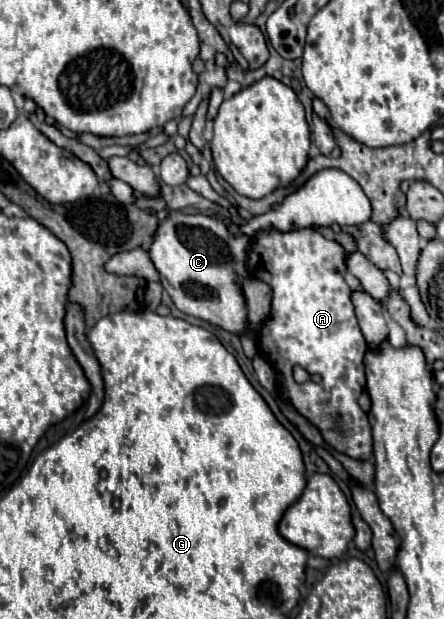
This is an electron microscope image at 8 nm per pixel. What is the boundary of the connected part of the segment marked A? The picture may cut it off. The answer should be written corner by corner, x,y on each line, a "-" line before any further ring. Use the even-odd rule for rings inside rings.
295,228
293,232
263,230
251,242
247,268
255,278
265,280
273,290
271,316
263,322
259,332
259,342
263,344
263,348
259,348
259,354
271,362
277,372
283,374
283,398
287,398
299,414
303,414
321,430
325,442
331,448
355,460
367,460
373,452
371,426
367,414
357,404
361,392
365,390
363,354
367,350
367,342
357,326
355,310
351,304
351,290
345,284
343,276
337,274
337,270
345,270
345,258
347,252
343,246
339,246
335,240
325,240
319,232
315,232
315,228
-
295,366
303,366
309,372
311,380
297,384
293,378

